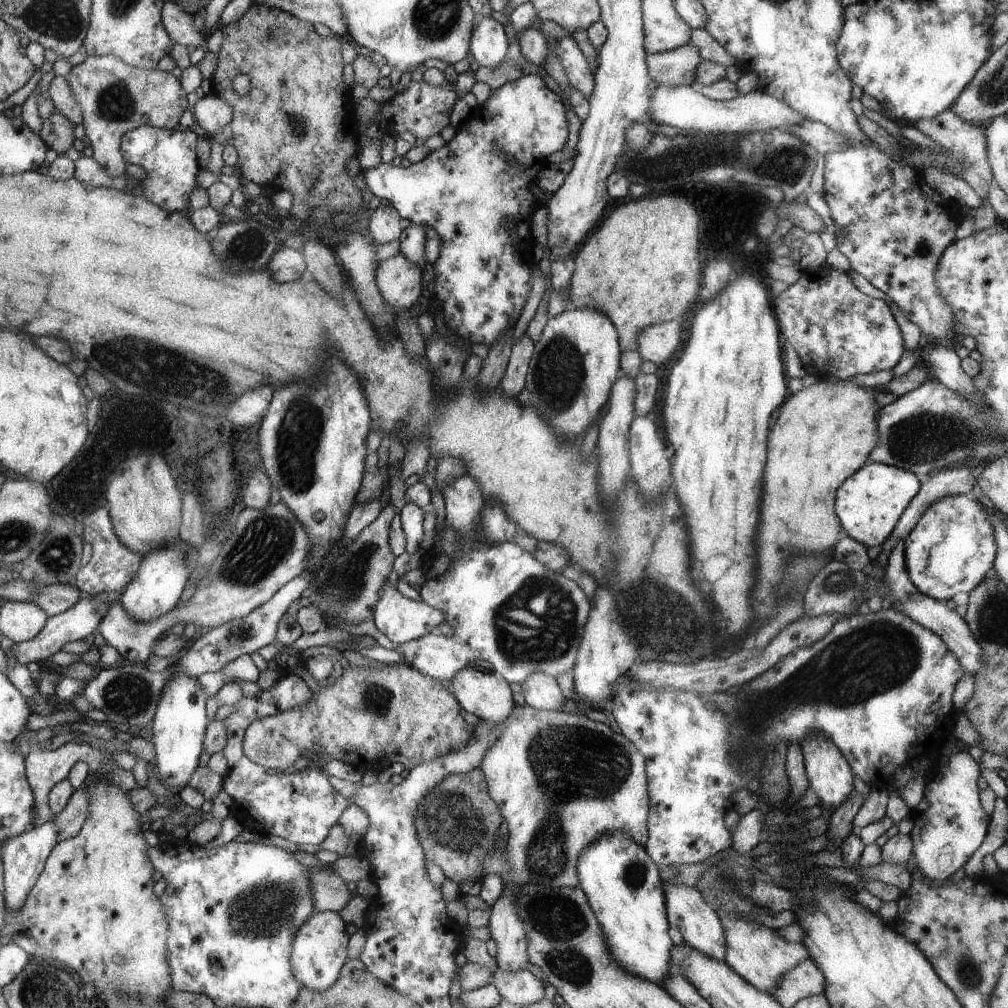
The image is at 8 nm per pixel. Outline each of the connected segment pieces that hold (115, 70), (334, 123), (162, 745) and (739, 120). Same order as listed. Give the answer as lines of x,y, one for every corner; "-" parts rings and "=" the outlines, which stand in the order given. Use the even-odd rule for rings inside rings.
87,55
84,62
73,66
68,76
65,77
82,107
83,119
81,123
84,126
88,140
90,140
92,157
115,177
125,175
127,162
125,161
124,152
121,150
121,138
124,134
142,125
161,129
174,129
178,124
178,118
188,108
186,92
184,92
178,78
174,77
174,75
157,68
154,70
139,69
122,62
122,59
112,55
=
256,3
250,5
240,20
220,29
223,42
217,52
217,67
211,78
212,91
233,108
234,118
229,125
233,132
231,143
239,158
237,175
244,183
252,181
273,191
291,190
294,200
289,212
305,223
310,224
311,212
322,205
335,210
333,220
338,214
353,214
348,212
348,208
362,208
360,192
356,190
352,177
344,170
346,162
356,156
360,124
352,96
346,96
352,92
342,80
344,60
342,46
336,36
323,37
317,33
313,23
296,18
286,11
-
240,73
249,76
251,82
250,91
243,97
232,89
232,80
=
178,671
173,674
173,677
164,685
156,712
152,719
152,738
155,748
156,766
159,768
161,777
164,782
174,786
188,786
189,778
192,772
198,766
198,759
202,750
205,749
205,730
208,728
208,718
206,718
206,691
203,689
201,682
197,676
189,675
184,671
=
659,84
653,90
651,99
651,117
658,125
676,126
681,134
698,133
748,134
754,131
780,129
791,132
791,129
806,120
797,110
776,97
753,89
745,95
738,95
729,101
715,101
696,92
691,85
673,87

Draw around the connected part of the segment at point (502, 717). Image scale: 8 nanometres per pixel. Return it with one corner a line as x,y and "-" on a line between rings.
466,667
454,674
450,685
458,702
461,702
462,708
482,721
488,720
497,723
505,721
516,708
509,682
489,668

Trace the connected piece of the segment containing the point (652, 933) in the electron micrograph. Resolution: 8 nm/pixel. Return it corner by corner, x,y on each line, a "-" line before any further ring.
618,829
589,844
577,862
580,888
597,914
615,959
627,971
661,986
663,978
671,972
674,946
668,935
671,925
659,868
645,845

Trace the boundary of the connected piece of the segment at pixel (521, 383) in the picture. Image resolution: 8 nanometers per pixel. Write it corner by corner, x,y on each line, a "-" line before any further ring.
525,335
513,344
506,367
506,374
500,382
500,388
506,396
516,396
525,389
527,370
533,355
535,342

